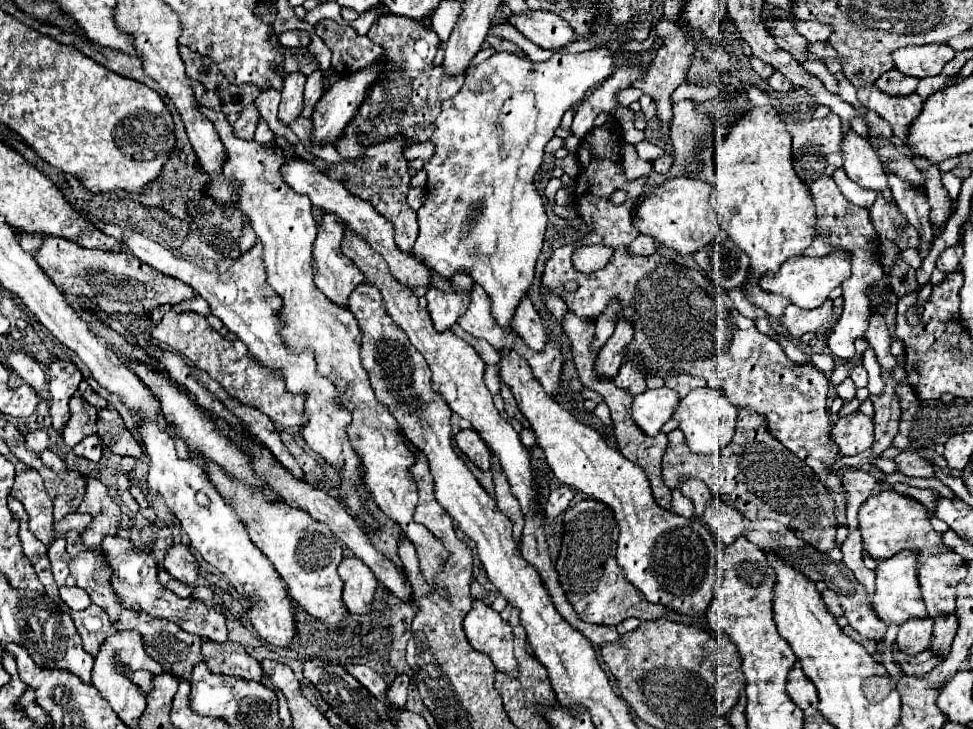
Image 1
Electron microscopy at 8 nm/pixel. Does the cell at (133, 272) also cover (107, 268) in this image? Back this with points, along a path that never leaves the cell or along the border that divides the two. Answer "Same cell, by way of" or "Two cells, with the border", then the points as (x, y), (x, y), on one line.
Same cell, by way of (120, 270)

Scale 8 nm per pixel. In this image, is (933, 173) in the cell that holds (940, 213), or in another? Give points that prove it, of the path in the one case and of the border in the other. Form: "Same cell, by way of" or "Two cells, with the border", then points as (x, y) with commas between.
Same cell, by way of (938, 193)

